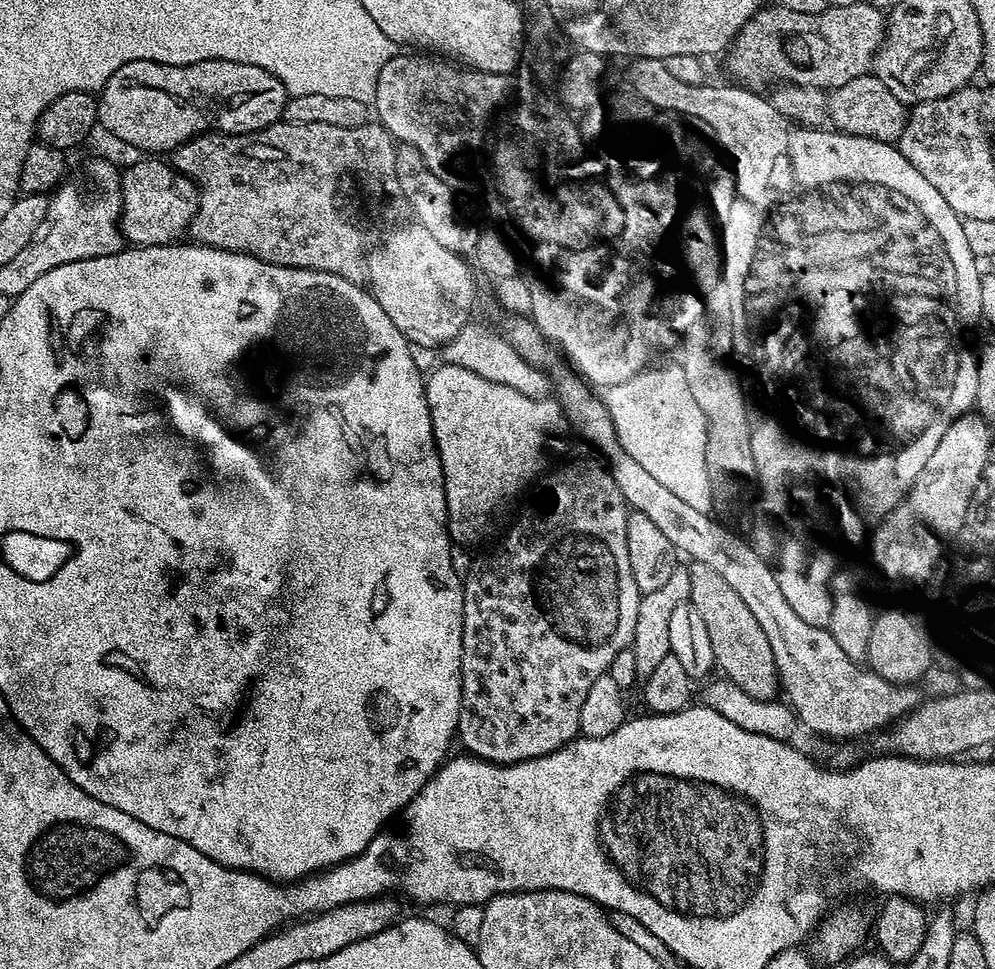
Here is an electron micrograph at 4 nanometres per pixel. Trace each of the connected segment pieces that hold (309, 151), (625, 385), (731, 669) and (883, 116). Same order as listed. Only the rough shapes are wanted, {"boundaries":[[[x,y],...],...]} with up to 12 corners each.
{"boundaries":[[[379,122],[205,132],[187,235],[356,280],[401,203]],[[686,370],[602,399],[630,458],[711,513],[708,423]],[[693,563],[688,599],[715,667],[750,698],[777,699],[774,650],[746,602]],[[871,74],[827,93],[837,132],[899,141],[909,109]]]}

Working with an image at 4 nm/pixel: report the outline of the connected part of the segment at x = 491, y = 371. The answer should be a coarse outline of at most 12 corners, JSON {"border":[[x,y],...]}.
{"border":[[464,324],[443,363],[474,370],[530,398],[547,397],[549,373],[499,331]]}

